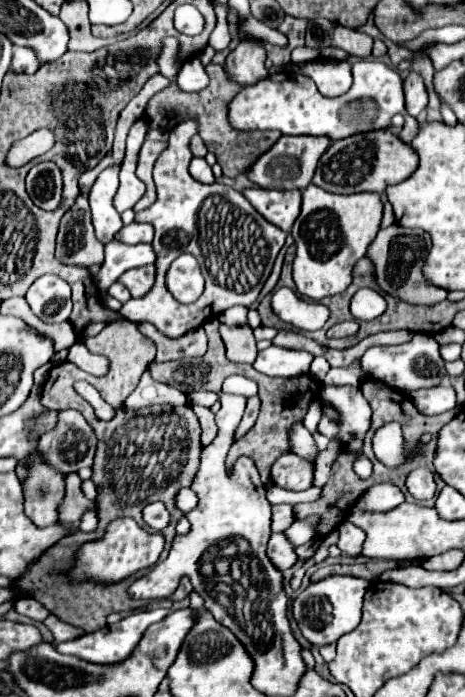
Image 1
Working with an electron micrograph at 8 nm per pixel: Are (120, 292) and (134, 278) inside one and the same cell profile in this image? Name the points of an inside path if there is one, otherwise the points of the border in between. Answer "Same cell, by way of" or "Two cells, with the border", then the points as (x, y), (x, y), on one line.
Two cells, with the border (116, 281), (121, 283), (121, 285), (125, 285), (125, 287), (129, 289), (132, 298)

